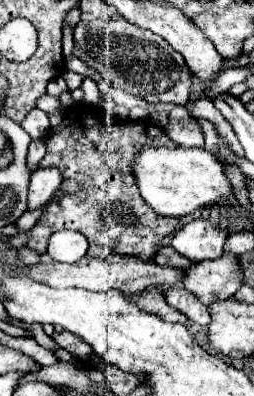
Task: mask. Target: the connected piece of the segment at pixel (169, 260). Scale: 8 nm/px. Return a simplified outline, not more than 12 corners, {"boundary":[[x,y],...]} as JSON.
{"boundary":[[161,246],[155,264],[187,270],[191,266],[171,246]]}

